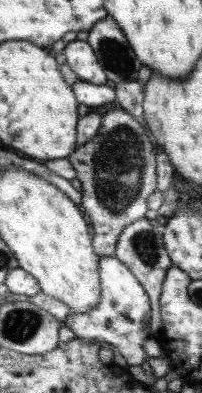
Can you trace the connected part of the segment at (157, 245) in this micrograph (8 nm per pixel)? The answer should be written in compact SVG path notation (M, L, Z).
M146 218L133 222L120 233L114 255L128 266L136 278L141 278L141 286L145 285L145 289L149 289L149 297L153 297L153 305L150 305L153 309L160 304L160 295L167 271L173 266L165 249L164 229L163 225L153 224Z

